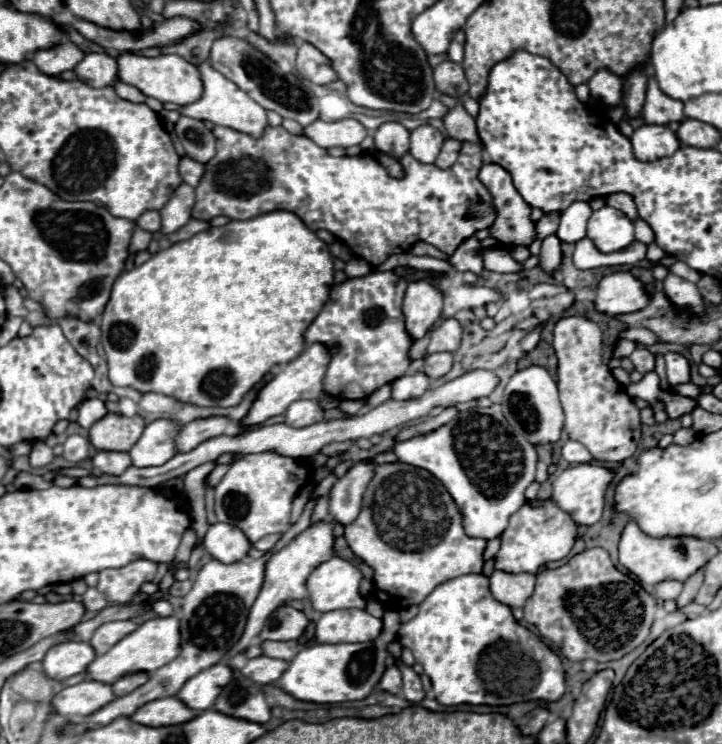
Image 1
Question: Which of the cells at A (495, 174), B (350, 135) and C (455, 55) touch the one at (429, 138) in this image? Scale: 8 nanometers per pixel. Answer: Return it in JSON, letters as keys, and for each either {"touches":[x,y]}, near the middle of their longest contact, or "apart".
{"A":"apart","B":"apart","C":"apart"}

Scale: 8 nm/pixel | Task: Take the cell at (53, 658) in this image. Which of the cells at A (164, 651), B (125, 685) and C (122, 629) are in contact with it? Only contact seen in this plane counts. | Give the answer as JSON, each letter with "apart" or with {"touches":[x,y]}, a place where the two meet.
{"A":{"touches":[90,663]},"B":"apart","C":{"touches":[92,647]}}

